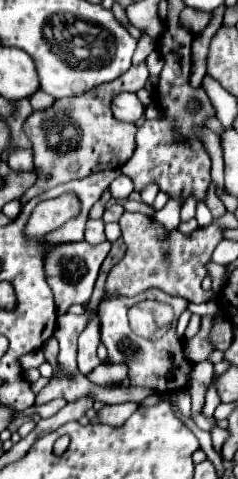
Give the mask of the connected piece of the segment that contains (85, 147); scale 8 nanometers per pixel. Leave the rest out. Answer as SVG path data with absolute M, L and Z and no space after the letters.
M145 61L139 63L135 69L127 71L127 75L121 75L119 79L111 83L103 83L99 87L93 87L87 93L75 95L75 97L63 97L53 103L53 107L45 111L33 111L27 121L23 123L25 135L33 143L35 151L35 169L37 169L37 183L27 189L21 197L21 203L25 205L27 199L53 189L61 183L83 179L95 171L103 169L117 169L121 167L135 151L135 123L121 123L111 113L111 99L123 91L139 91L145 87L145 81L149 77Z

